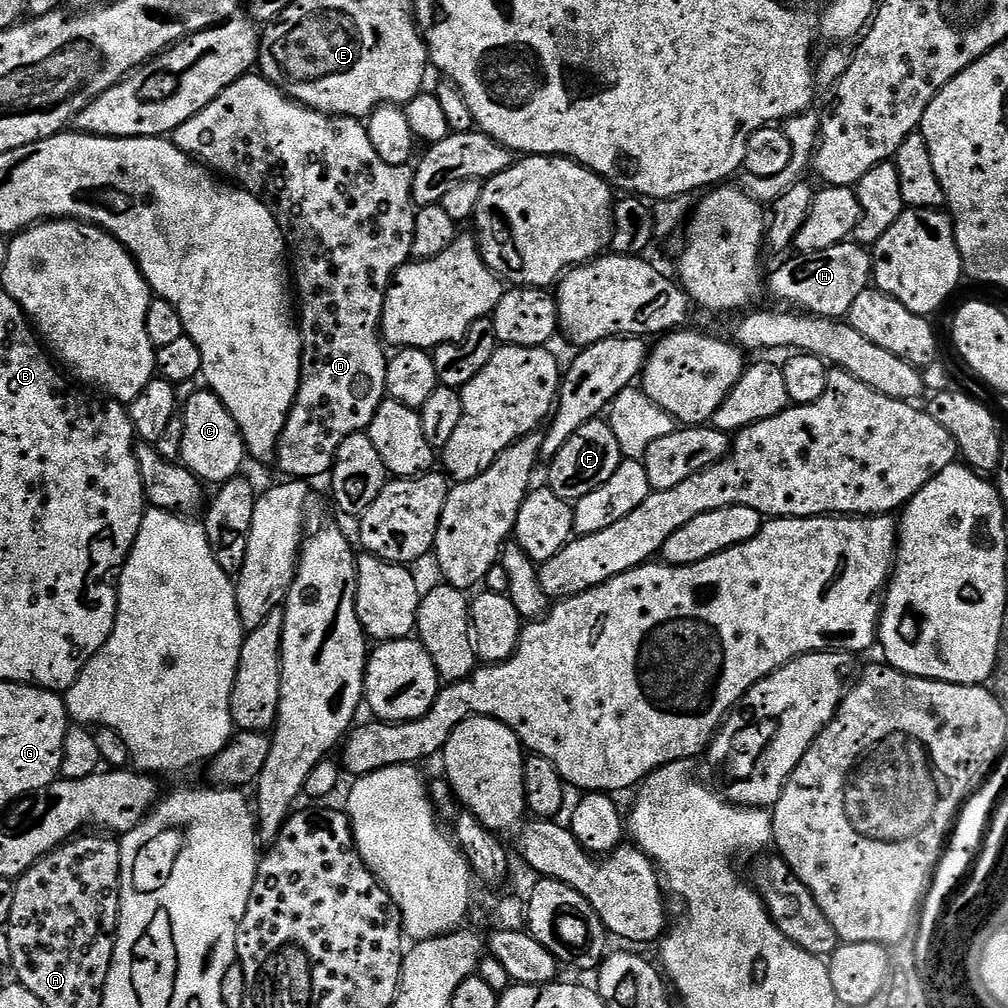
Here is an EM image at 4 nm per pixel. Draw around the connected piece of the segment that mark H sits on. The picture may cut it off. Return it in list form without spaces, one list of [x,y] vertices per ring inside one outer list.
[[[845,242],[838,246],[830,246],[830,250],[821,252],[806,252],[793,255],[793,260],[788,260],[772,276],[772,292],[780,300],[785,300],[785,305],[795,306],[805,313],[813,316],[827,316],[829,318],[847,317],[850,306],[854,306],[854,298],[862,294],[873,283],[872,254],[865,245],[855,242]]]

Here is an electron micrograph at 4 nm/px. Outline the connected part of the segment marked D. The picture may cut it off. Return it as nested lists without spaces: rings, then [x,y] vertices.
[[[249,74],[238,78],[238,82],[234,82],[226,90],[222,90],[222,94],[218,94],[218,98],[214,98],[214,102],[210,102],[210,106],[206,106],[206,110],[202,110],[194,118],[190,118],[186,122],[182,122],[182,126],[178,126],[174,131],[170,133],[170,139],[176,147],[180,148],[184,152],[188,153],[193,158],[199,158],[213,173],[219,174],[221,177],[227,178],[229,181],[235,182],[244,191],[256,196],[261,200],[265,206],[270,210],[270,214],[278,222],[280,231],[286,241],[287,251],[290,253],[290,264],[292,260],[292,272],[296,275],[296,284],[294,280],[294,288],[300,291],[300,304],[298,300],[298,327],[300,330],[300,337],[302,338],[302,362],[300,363],[300,389],[296,395],[296,401],[292,403],[292,409],[288,415],[288,421],[284,424],[284,429],[280,435],[280,441],[276,447],[276,458],[274,461],[275,467],[280,467],[285,472],[285,477],[295,478],[297,480],[303,480],[305,482],[312,482],[315,476],[327,477],[332,471],[332,463],[334,458],[338,454],[338,446],[342,446],[342,442],[346,442],[346,438],[350,438],[350,434],[355,432],[362,432],[368,429],[370,422],[374,418],[374,414],[378,410],[378,406],[386,399],[386,393],[388,387],[386,386],[386,370],[388,369],[389,357],[384,356],[386,351],[386,345],[380,335],[380,323],[382,322],[382,310],[384,309],[384,303],[386,302],[386,294],[388,293],[388,287],[392,284],[392,280],[396,277],[396,272],[403,264],[409,263],[412,256],[412,243],[414,242],[414,222],[416,221],[416,213],[418,211],[415,202],[412,200],[412,173],[413,169],[408,164],[402,166],[390,166],[390,162],[382,162],[382,158],[378,158],[378,153],[374,151],[374,146],[370,146],[370,138],[368,137],[367,127],[359,119],[350,116],[328,116],[325,112],[315,112],[313,108],[307,108],[305,104],[300,104],[296,100],[291,100],[284,92],[279,92],[270,83],[269,80],[265,80],[263,76],[259,74]]]

